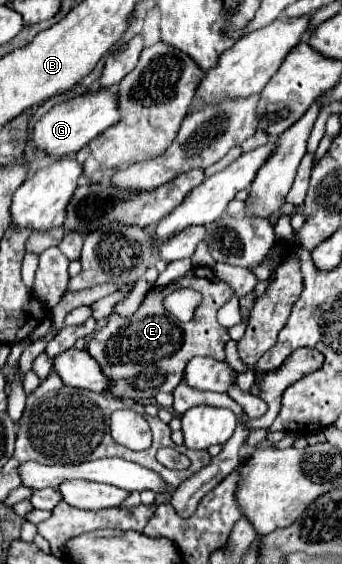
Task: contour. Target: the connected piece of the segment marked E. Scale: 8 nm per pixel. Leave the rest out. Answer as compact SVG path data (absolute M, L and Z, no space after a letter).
M208 267L192 269L182 279L178 279L176 285L192 287L204 295L204 301L192 321L180 323L164 311L162 297L166 295L166 287L174 287L174 283L170 283L152 289L132 317L124 319L112 313L108 317L108 323L88 343L88 353L110 377L112 395L132 397L136 401L150 399L160 391L174 391L174 387L182 383L186 361L190 361L192 357L202 355L214 357L218 361L224 359L224 345L230 341L230 335L226 327L218 325L216 313L226 301L230 301L230 297L234 297L234 289L230 289L226 281L218 279Z

